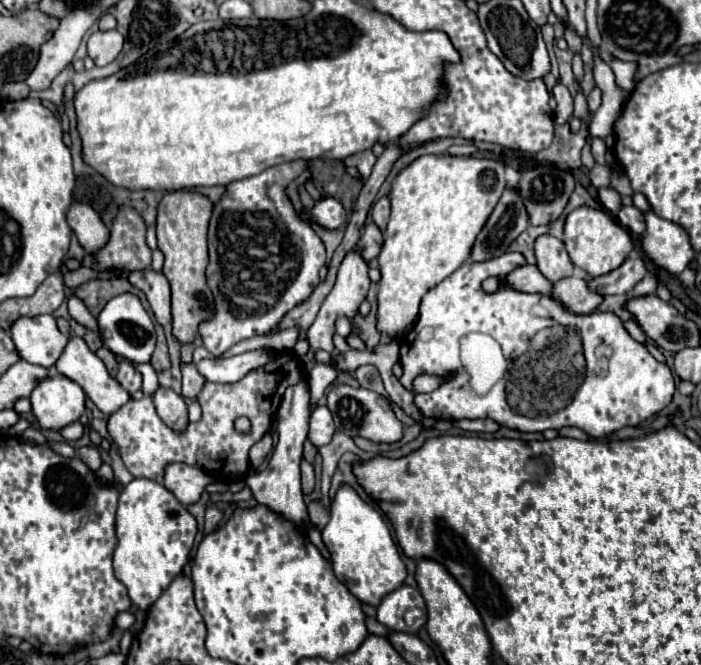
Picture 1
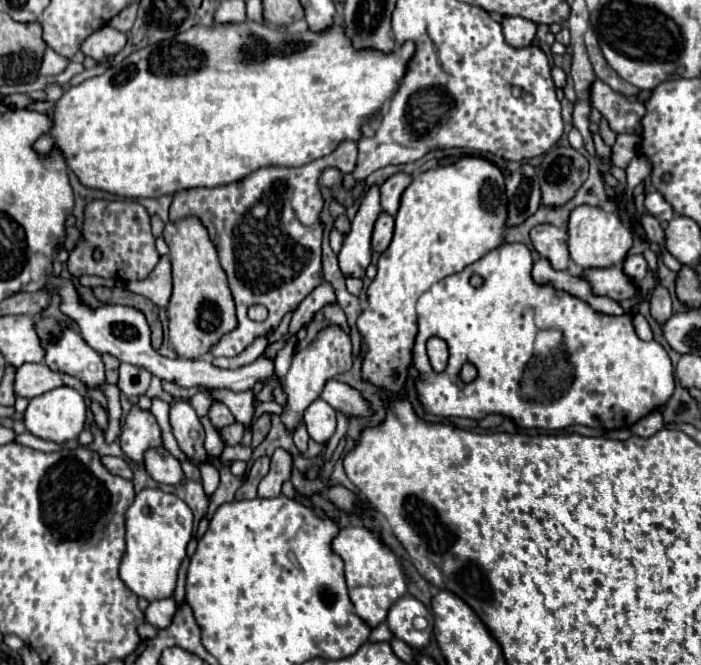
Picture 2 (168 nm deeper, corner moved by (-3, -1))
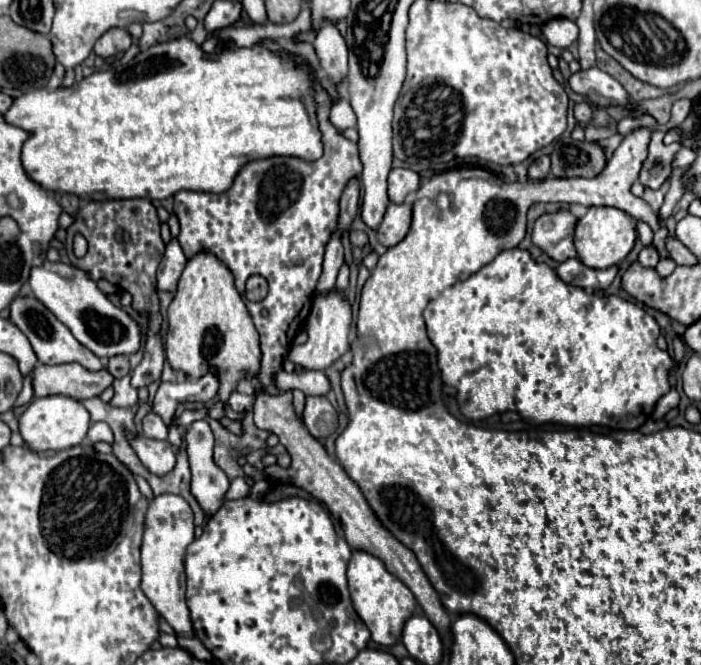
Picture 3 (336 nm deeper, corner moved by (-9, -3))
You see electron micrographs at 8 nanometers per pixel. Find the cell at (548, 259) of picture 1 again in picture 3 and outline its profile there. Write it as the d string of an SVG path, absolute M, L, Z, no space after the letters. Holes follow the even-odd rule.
M571 212L543 214L533 228L533 244L549 254L555 262L577 258L573 246L573 230L577 218Z

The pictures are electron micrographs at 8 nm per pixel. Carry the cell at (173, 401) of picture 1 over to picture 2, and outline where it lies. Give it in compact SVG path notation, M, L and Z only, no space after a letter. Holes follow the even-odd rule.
M179 400L171 406L171 426L173 426L173 434L177 438L177 444L179 444L181 452L189 458L189 462L193 466L207 462L207 452L203 448L205 430L189 402Z

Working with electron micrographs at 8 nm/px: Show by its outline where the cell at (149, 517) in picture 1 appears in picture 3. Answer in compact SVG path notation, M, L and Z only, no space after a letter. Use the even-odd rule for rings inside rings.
M161 494L149 502L141 544L141 588L155 610L181 636L193 636L189 608L185 604L185 552L193 542L193 530L193 510L185 502L185 498L177 494Z

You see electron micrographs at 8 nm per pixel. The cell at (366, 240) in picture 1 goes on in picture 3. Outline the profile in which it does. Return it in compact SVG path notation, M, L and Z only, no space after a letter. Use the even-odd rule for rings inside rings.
M389 204L383 222L377 228L377 240L391 248L399 244L411 226L411 206L409 204Z

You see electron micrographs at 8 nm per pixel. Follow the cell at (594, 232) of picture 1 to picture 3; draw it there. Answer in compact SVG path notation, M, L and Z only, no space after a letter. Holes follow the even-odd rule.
M589 208L589 212L577 222L575 228L575 248L579 254L579 260L589 266L589 268L609 268L627 258L631 252L633 244L637 240L637 230L635 230L635 218L629 216L627 212L621 212L617 208Z

